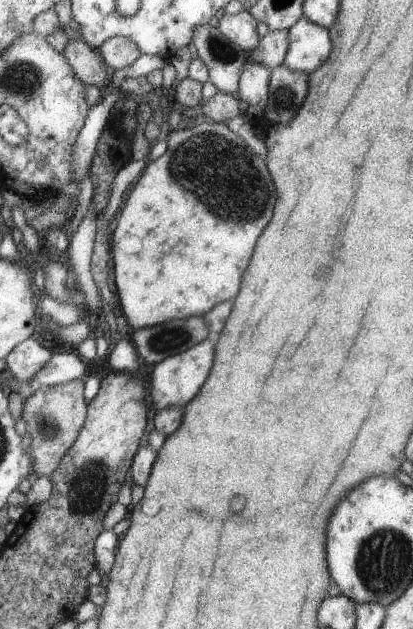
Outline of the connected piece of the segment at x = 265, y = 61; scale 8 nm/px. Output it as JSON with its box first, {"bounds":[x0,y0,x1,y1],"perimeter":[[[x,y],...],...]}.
{"bounds":[247,29,288,69],"perimeter":[[[287,29],[268,30],[258,40],[257,46],[253,48],[253,52],[249,52],[247,60],[265,66],[265,68],[274,69],[283,62],[288,44]]]}

